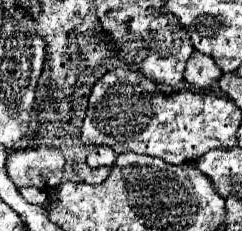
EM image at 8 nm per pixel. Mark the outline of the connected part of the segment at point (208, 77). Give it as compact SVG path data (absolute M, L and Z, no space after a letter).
M193 52L191 60L187 60L185 82L197 88L209 88L213 82L221 78L221 68L215 64L211 56L203 56L201 52Z

